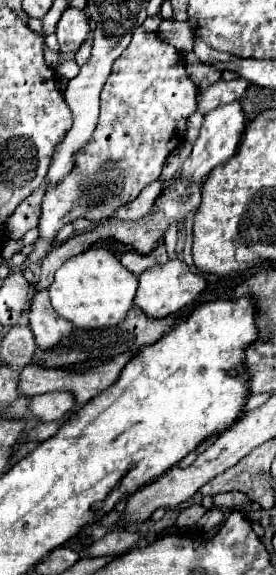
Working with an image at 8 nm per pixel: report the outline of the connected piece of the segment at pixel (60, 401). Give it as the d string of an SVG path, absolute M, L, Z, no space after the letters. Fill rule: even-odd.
M66 390L34 396L34 400L30 404L32 412L44 422L52 422L52 420L62 418L62 414L68 414L70 410L74 410L74 406L76 406L74 396Z

